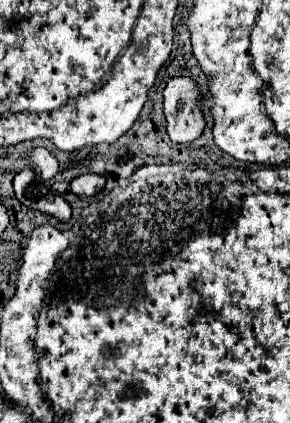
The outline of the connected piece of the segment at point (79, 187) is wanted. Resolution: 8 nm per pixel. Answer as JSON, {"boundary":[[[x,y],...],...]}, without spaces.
{"boundary":[[[82,174],[70,182],[70,188],[78,196],[94,196],[104,188],[104,176],[100,174]]]}

